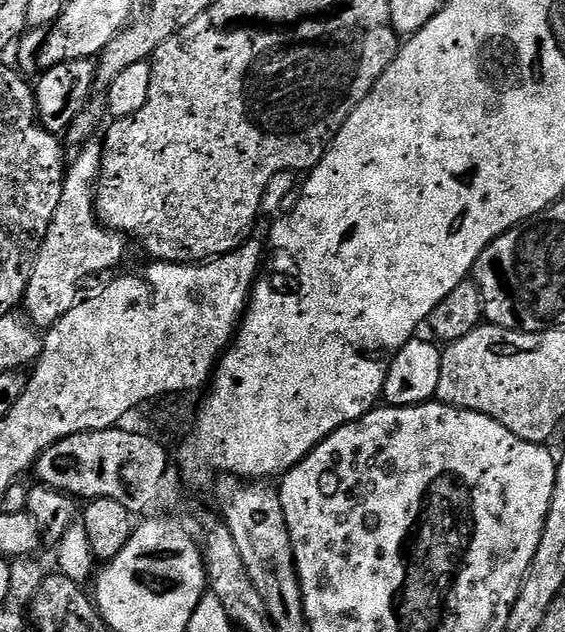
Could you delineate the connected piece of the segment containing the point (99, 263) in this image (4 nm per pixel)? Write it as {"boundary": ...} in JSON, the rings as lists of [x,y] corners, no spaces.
{"boundary":[[[90,141],[79,151],[82,152],[75,157],[74,164],[65,168],[60,205],[56,205],[56,213],[52,213],[42,248],[34,256],[26,280],[24,306],[30,314],[29,322],[38,329],[53,327],[56,320],[79,303],[78,290],[85,279],[120,266],[126,255],[127,240],[103,225],[96,214],[96,184],[102,168],[102,148]]]}

